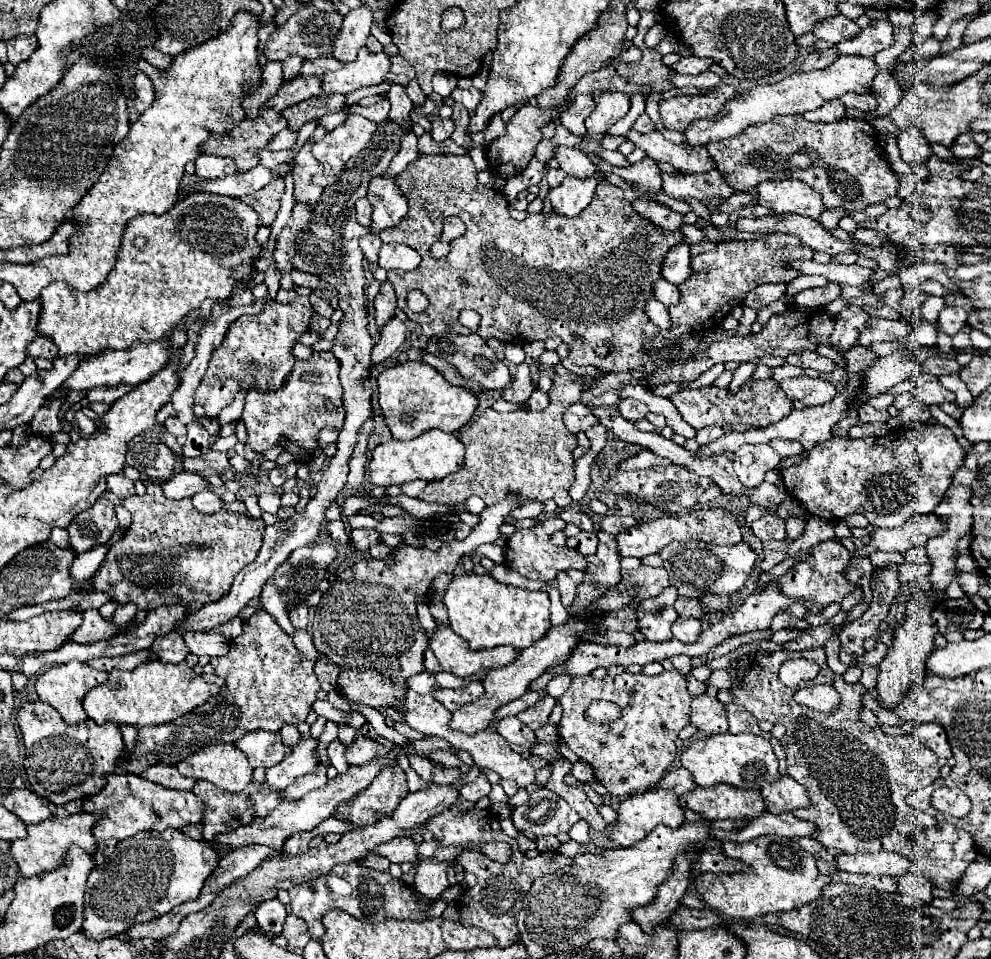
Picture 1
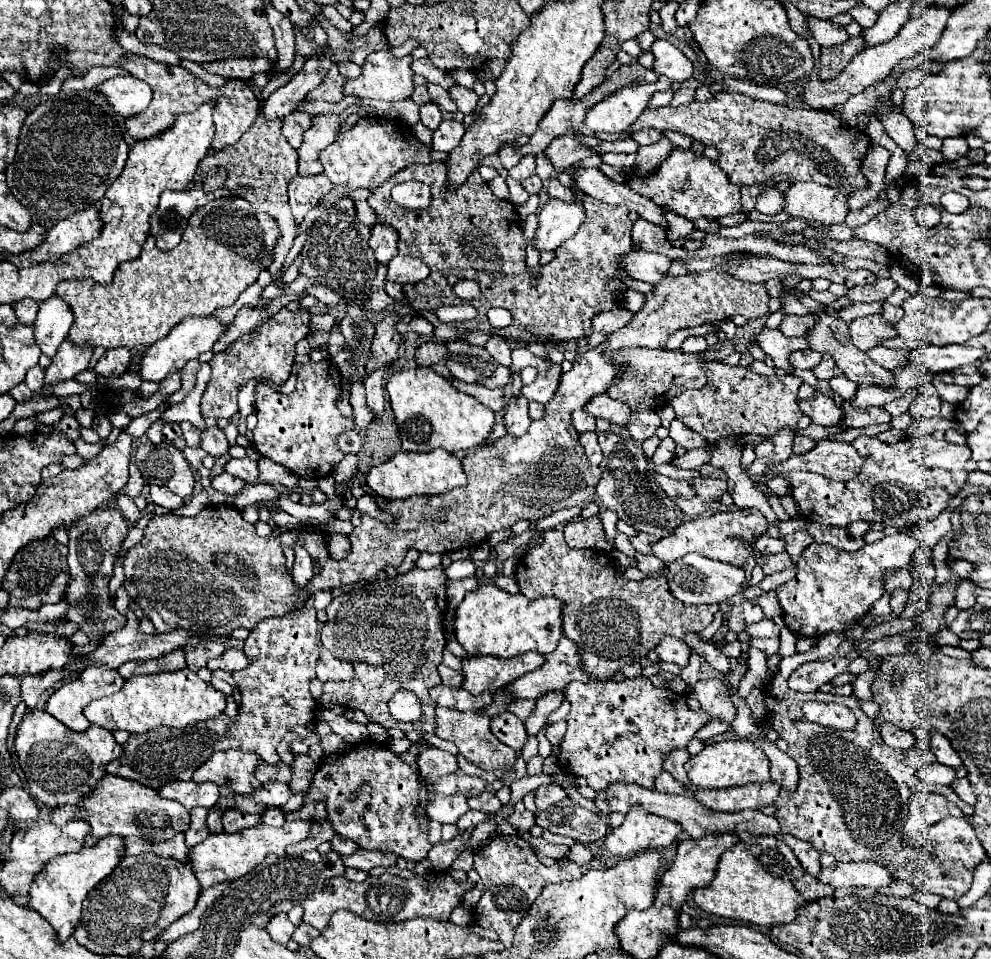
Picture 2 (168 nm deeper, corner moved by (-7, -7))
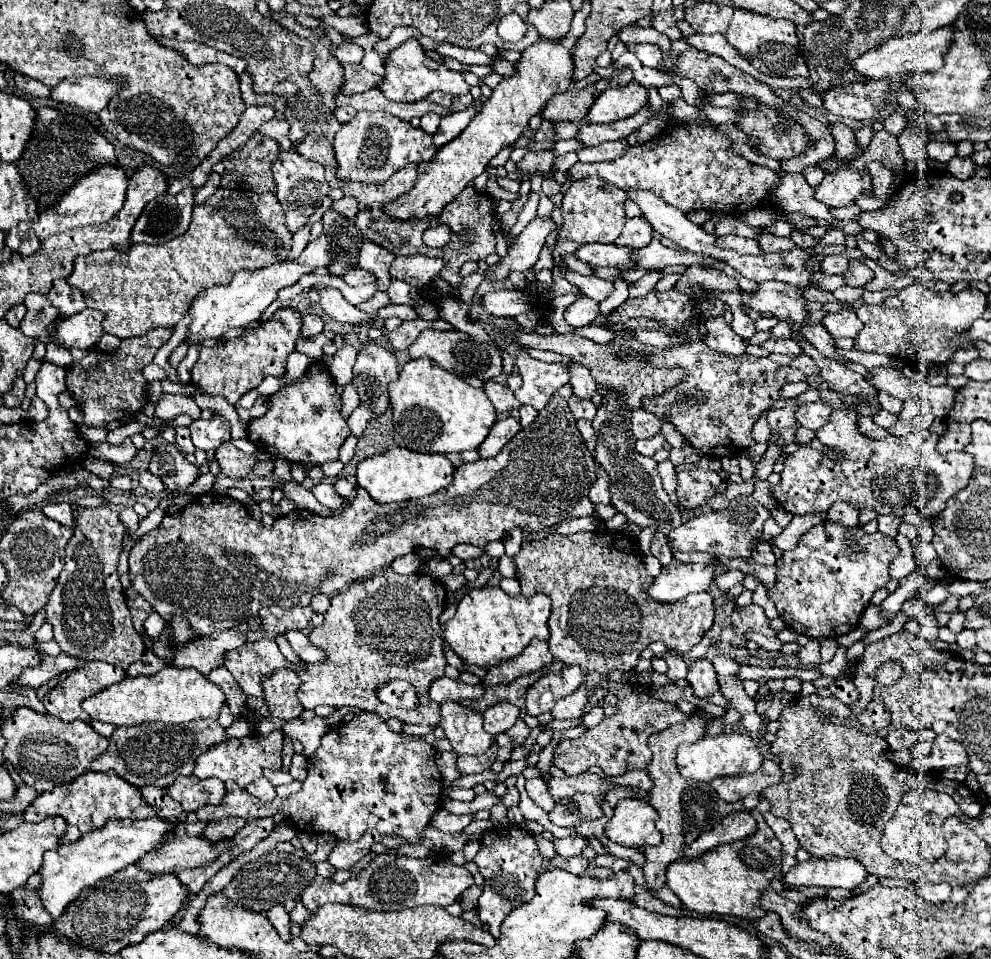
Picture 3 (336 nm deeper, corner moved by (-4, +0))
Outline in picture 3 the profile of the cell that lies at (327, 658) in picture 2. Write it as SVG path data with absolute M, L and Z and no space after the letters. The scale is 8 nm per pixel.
M289 632L289 634L285 634L285 636L287 636L287 640L289 640L293 652L295 652L303 662L307 662L307 664L311 664L311 662L313 662L313 664L319 664L319 662L325 660L327 652L321 650L321 648L317 648L317 646L313 646L303 632Z

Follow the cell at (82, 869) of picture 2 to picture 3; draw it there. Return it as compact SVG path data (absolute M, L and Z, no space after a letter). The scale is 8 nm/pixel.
M149 818L149 820L109 820L105 828L97 828L93 832L87 832L81 836L81 840L71 844L61 844L57 850L45 852L43 864L39 868L41 886L37 888L37 894L45 906L45 910L51 914L51 918L59 918L63 910L73 902L79 892L87 886L93 886L97 880L111 876L117 870L123 870L127 864L137 862L141 856L145 856L153 846L159 844L161 834L171 830L173 824L165 822L161 818Z

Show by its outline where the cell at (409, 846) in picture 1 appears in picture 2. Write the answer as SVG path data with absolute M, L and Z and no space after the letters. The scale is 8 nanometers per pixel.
M356 851L352 855L342 857L344 867L370 871L374 867L392 867L396 865L396 855L384 855L382 851Z

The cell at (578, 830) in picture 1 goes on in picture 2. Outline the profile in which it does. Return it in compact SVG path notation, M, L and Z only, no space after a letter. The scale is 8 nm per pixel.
M572 845L568 859L574 861L574 863L578 863L578 865L584 865L584 863L592 861L592 853L584 845Z

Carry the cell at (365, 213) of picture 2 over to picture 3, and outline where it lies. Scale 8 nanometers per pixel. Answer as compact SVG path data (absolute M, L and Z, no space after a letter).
M343 196L341 200L335 200L335 202L333 202L333 208L335 208L339 214L347 216L347 218L355 218L355 216L357 216L357 200L353 200L351 196Z

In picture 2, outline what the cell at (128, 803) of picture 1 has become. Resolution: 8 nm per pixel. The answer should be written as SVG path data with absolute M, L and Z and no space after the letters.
M104 775L96 789L82 797L80 803L74 807L76 815L90 823L90 835L84 839L86 847L92 847L96 839L102 839L104 835L136 835L144 837L152 843L160 843L164 839L170 839L176 833L184 833L190 823L188 809L180 807L180 803L162 799L156 791L150 787L144 787L140 783L132 783L128 779L120 779L116 775Z

